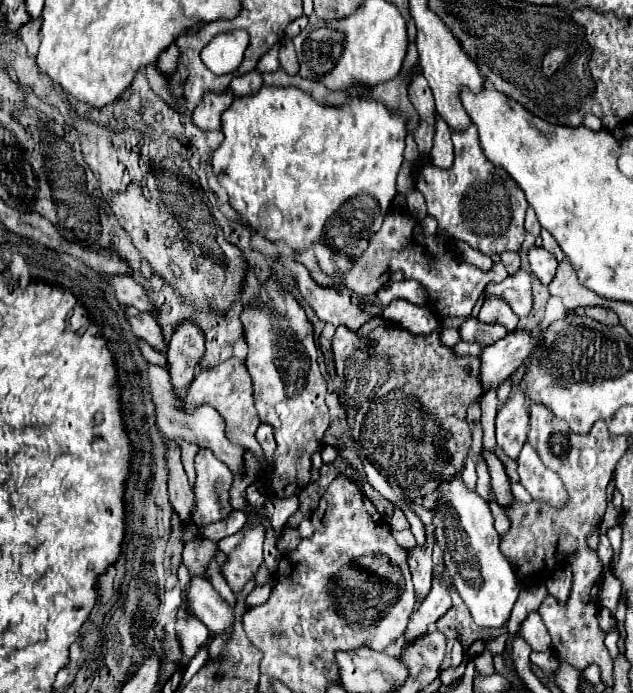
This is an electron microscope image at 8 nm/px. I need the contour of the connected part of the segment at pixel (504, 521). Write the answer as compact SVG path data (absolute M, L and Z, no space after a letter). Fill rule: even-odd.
M492 491L492 501L489 503L490 509L492 510L492 514L494 516L494 526L499 534L499 537L501 538L506 532L508 532L510 528L510 520L504 514L504 511L500 506L498 506L496 497L494 492Z

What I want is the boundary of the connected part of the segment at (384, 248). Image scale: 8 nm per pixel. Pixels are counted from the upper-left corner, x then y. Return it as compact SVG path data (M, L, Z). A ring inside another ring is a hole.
M388 212L382 228L370 238L366 252L363 252L362 256L352 258L353 267L343 278L348 288L358 294L375 294L388 283L393 272L401 270L405 279L424 282L430 302L443 318L467 318L471 316L474 302L482 296L484 286L488 282L502 282L508 276L502 262L498 262L490 272L482 272L480 268L462 262L458 256L454 256L450 246L438 244L434 236L424 236L418 222L412 224L412 232L404 232L402 222L408 222L408 220L402 220L402 212L396 212L396 214Z

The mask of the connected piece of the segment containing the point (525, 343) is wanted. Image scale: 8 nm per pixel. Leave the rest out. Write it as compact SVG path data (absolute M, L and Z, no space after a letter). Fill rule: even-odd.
M514 330L498 342L484 346L480 352L480 384L488 392L502 384L520 364L526 360L538 340L532 340L530 332Z

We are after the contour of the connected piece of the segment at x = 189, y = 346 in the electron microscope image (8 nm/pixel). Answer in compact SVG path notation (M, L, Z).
M192 322L180 324L168 344L166 358L172 388L178 396L182 396L184 392L188 392L194 380L194 368L202 364L204 334Z

